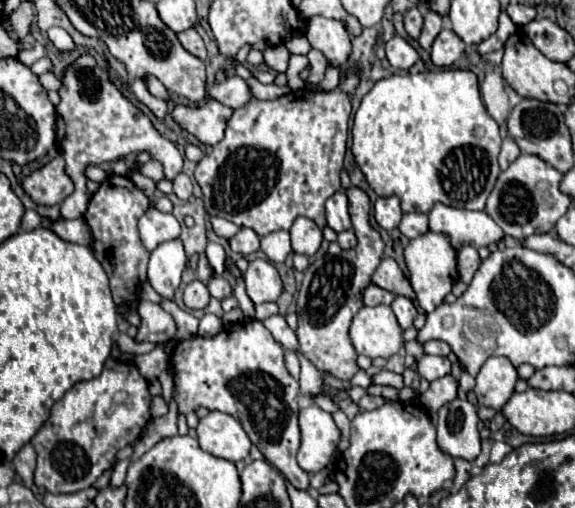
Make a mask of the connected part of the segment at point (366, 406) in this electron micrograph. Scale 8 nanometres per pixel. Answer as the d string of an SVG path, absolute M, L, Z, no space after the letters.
M366 394L362 396L362 400L358 402L360 404L360 410L372 410L372 408L378 408L380 404L384 404L386 400L382 396L372 396L372 394Z

